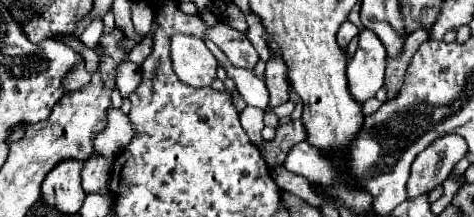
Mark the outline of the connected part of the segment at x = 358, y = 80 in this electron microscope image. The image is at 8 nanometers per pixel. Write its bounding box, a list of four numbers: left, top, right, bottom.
[347,29,387,103]

